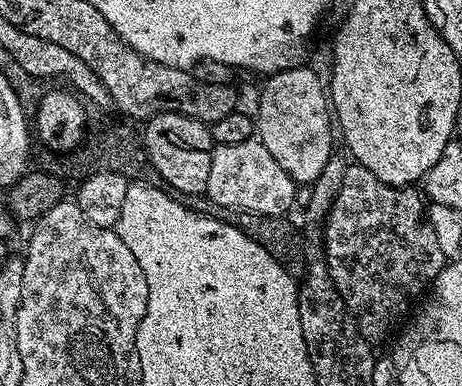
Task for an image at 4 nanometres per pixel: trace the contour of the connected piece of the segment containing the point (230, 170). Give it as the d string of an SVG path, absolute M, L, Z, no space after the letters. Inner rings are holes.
M251 139L244 143L219 145L212 155L212 171L208 171L206 193L215 206L223 205L226 211L252 211L260 215L289 214L294 205L294 180L272 159L268 147ZM218 204L218 205L217 205Z

